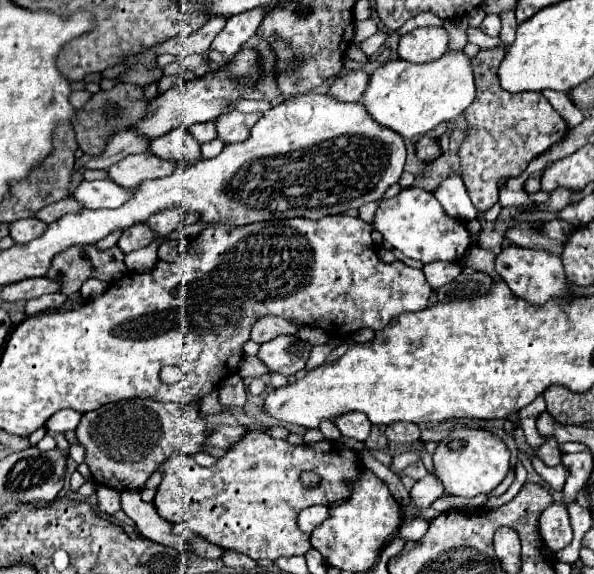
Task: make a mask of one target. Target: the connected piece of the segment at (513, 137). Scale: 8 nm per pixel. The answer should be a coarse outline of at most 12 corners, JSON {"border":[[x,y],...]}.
{"border":[[501,50],[473,58],[459,148],[473,206],[567,134],[541,92],[499,86]]}

